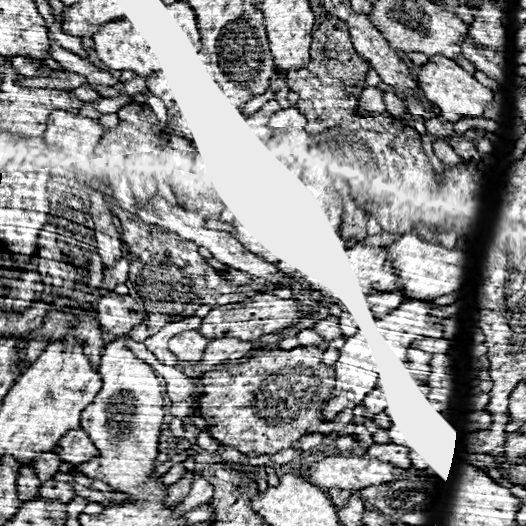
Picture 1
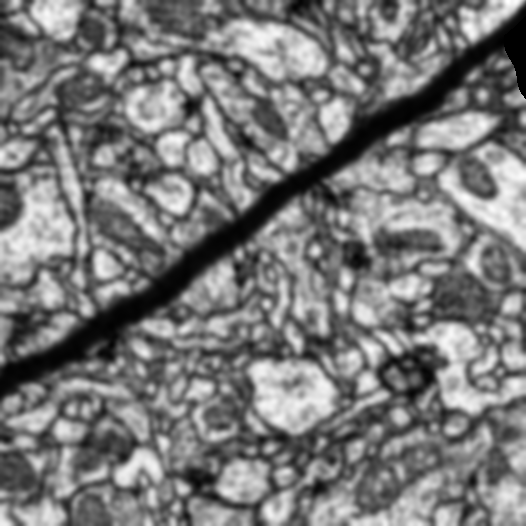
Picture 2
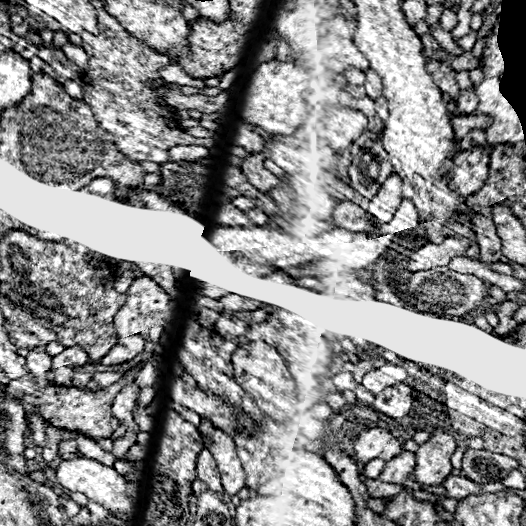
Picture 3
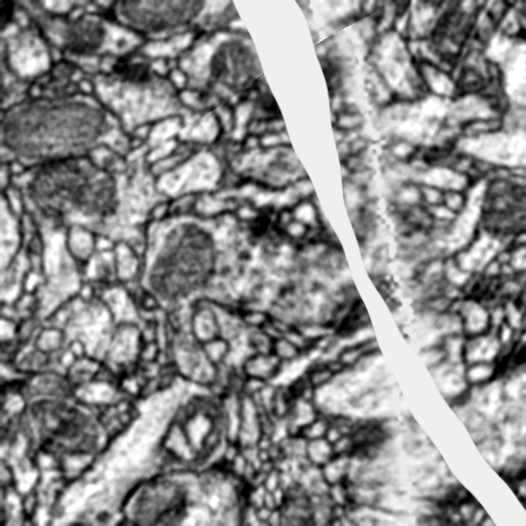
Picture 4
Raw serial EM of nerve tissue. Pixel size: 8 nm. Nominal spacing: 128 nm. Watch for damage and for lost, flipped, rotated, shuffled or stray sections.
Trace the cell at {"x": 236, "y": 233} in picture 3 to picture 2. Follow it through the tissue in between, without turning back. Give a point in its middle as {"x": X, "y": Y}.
{"x": 453, "y": 133}

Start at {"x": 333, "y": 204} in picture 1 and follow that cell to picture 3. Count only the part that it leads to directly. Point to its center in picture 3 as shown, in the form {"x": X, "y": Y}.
{"x": 146, "y": 318}

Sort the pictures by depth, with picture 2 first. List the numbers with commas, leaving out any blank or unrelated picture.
2, 4, 3, 1

